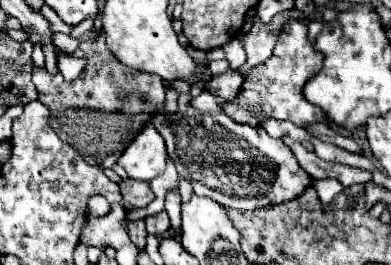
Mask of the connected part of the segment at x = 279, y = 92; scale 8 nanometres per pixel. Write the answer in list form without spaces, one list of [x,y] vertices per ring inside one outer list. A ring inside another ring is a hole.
[[[289,19],[287,25],[283,27],[279,41],[273,49],[273,57],[257,67],[253,67],[243,83],[241,95],[229,103],[225,103],[225,113],[239,123],[249,123],[251,127],[259,125],[261,117],[275,117],[275,119],[287,119],[295,125],[305,125],[305,123],[315,123],[325,119],[323,111],[311,103],[305,101],[303,97],[303,85],[307,79],[321,71],[323,67],[323,55],[313,47],[307,35],[307,25],[299,19]]]

